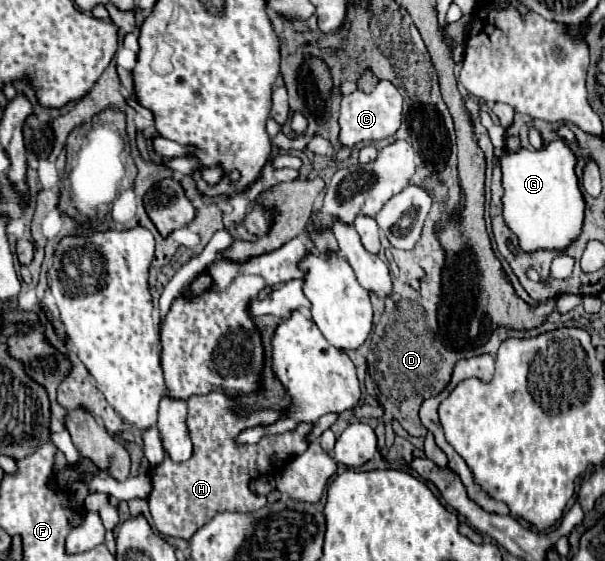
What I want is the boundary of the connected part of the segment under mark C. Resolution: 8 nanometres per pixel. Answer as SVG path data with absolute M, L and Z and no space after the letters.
M383 80L377 84L377 88L371 94L365 94L361 90L355 90L351 94L347 94L341 100L341 144L345 146L353 146L359 142L371 142L371 140L383 140L391 134L395 134L395 130L401 124L401 110L403 110L403 98L399 94L399 90Z

